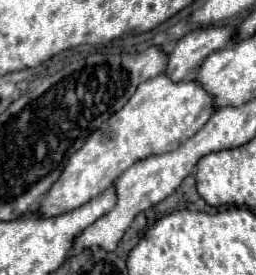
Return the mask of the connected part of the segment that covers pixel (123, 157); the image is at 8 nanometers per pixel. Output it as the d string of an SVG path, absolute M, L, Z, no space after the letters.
M161 73L141 83L125 107L111 115L69 159L61 177L55 181L35 211L43 217L53 217L77 209L79 205L103 193L103 189L119 179L135 161L177 149L209 121L213 111L213 95L193 79L175 83L165 73Z

